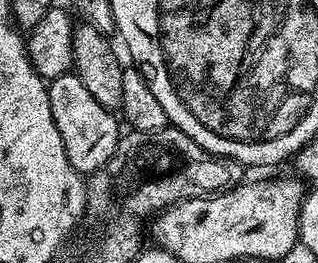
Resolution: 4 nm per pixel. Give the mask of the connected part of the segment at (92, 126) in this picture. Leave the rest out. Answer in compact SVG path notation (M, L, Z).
M69 72L51 79L47 83L50 112L54 116L54 124L62 136L62 144L66 148L66 156L70 164L81 172L95 172L106 165L116 150L116 144L122 137L122 129L116 123L117 115L111 110L102 108L90 92L82 84L82 80L74 72Z

